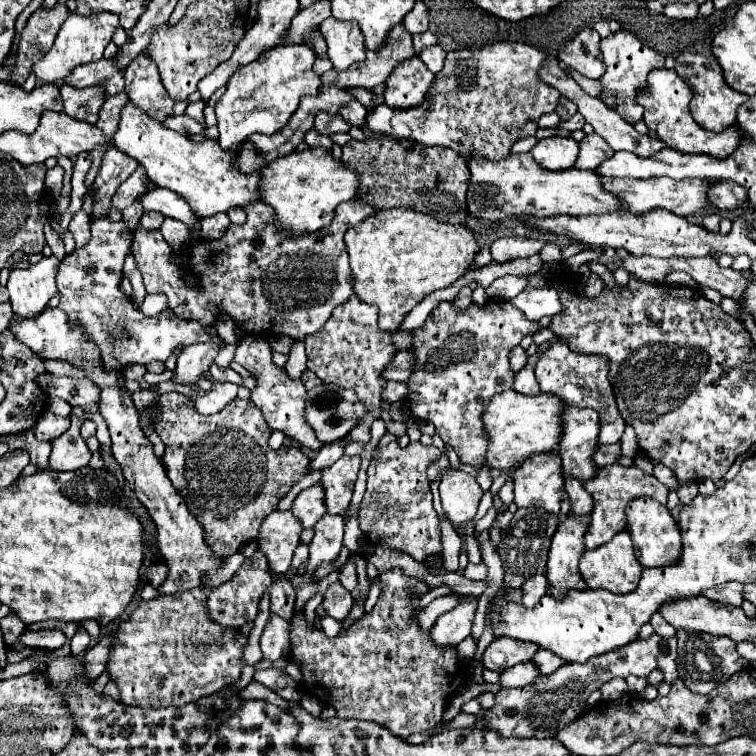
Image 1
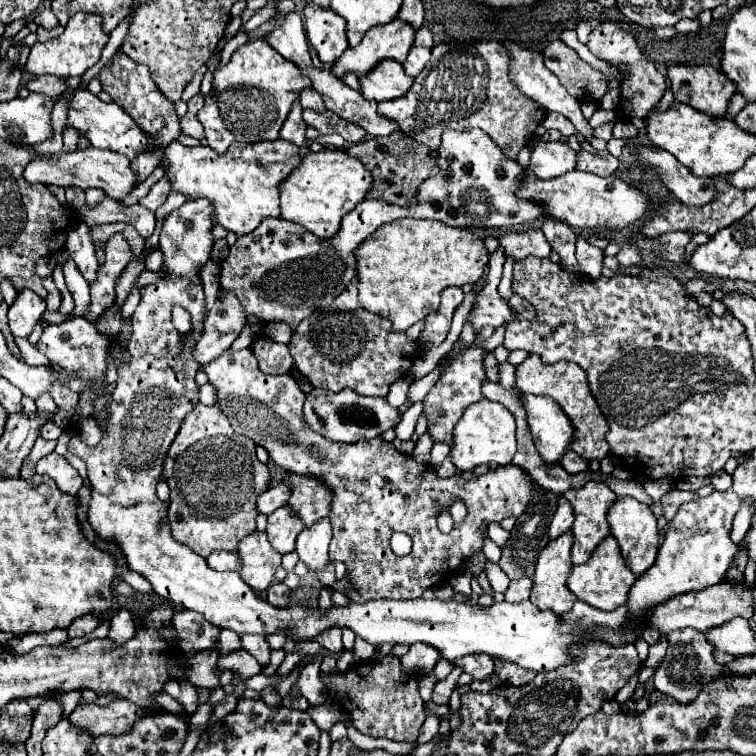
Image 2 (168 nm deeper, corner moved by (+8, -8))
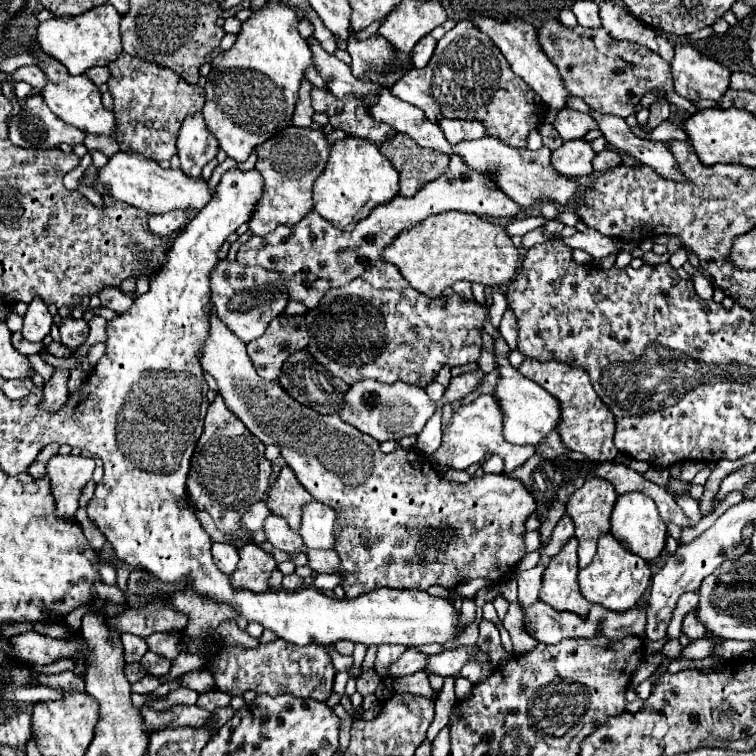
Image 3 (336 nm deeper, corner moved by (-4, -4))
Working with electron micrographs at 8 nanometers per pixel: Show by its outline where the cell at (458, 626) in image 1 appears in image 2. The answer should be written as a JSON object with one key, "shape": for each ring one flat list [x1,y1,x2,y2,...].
{"shape":[[412,644,410,652,400,660,404,668,408,668,408,672,426,672,436,666,438,658,440,654,436,652,436,648,432,648,432,644]]}

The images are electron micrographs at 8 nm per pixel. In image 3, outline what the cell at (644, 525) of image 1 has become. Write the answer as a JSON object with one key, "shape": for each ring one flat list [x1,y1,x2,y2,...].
{"shape":[[626,492,626,494,618,496,616,508,612,510,612,516,610,516,610,524,612,524,612,528,610,528,612,536,616,540,620,540,624,544,624,548,628,548,630,552,634,552,636,556,640,556,648,562,656,560,666,546,666,524,662,522,654,500,642,492]]}

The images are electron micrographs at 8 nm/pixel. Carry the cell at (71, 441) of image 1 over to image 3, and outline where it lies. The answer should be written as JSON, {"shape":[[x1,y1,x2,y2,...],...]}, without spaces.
{"shape":[[52,456,48,460,48,476,56,500,56,516,72,520,78,510,80,488,92,478,94,460,86,456]]}

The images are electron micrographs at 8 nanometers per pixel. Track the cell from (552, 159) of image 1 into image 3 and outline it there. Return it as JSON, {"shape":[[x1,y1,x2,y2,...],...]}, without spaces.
{"shape":[[568,140,558,150,552,152,552,166,562,176,582,178,582,176,590,176,594,172,594,168,592,168,594,156,596,154,594,154,590,142]]}

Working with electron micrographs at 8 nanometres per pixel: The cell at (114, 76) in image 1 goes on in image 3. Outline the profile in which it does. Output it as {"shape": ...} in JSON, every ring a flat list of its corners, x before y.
{"shape":[[22,66,22,68,18,68,18,70,14,70,12,72,12,76,8,76,8,80,10,82,28,82,32,88,36,88,36,90,40,90,40,88,44,88,44,74,42,74,42,70,40,68,36,68,36,66]]}

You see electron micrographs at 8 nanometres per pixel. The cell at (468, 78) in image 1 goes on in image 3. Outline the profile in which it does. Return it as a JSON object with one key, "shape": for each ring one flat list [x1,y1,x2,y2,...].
{"shape":[[460,20,438,40,426,68,412,68,390,92,420,108,430,122,438,122,442,116,478,120,484,124,488,136,498,136,514,148,526,146,528,132,538,128,548,112,540,96,510,70,498,46,468,20]]}

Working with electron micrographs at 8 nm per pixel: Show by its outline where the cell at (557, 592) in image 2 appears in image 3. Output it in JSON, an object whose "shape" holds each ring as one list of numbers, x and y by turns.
{"shape":[[570,538,566,546,556,554,544,570,540,588,540,600,550,604,558,612,574,612,580,618,588,618,590,602,584,600,578,588,578,540]]}

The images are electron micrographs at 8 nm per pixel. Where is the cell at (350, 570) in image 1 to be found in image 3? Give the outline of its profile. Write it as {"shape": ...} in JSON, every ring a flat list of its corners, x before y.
{"shape":[[306,550,306,556,308,556,308,566,316,572,326,572,326,574,332,574,338,570,338,556,336,552,332,550]]}

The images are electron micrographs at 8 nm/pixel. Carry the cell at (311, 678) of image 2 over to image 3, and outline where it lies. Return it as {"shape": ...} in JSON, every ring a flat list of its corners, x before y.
{"shape":[[338,704,334,708,336,716,340,718,340,746,338,746,338,752,344,754,346,748,348,748,348,742,350,742,350,726,352,726,352,716,346,712,346,708,342,704]]}

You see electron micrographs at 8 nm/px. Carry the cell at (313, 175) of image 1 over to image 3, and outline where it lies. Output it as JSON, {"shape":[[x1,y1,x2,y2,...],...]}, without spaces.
{"shape":[[348,136,332,144,328,166,314,182,314,210,336,228,352,232,354,226,368,218,376,206,390,202,398,194,398,180,396,168,386,156,382,156,376,144]]}

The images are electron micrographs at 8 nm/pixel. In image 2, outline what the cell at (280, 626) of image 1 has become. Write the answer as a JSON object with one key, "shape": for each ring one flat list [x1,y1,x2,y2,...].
{"shape":[[244,634,240,636,242,638,242,648,252,654,260,666,268,666,270,664,270,652,272,648,268,646,268,640,266,636,260,636,260,634]]}

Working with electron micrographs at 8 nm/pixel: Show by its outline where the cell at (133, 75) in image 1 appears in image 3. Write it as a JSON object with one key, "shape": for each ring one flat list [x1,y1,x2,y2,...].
{"shape":[[122,52,112,64,108,64,112,78,108,90,114,98,116,116,116,142,124,152,142,152,152,160,170,160,176,154,176,138,186,116,192,116,204,106,204,90,196,84,188,84,176,72,146,62,138,56]]}

